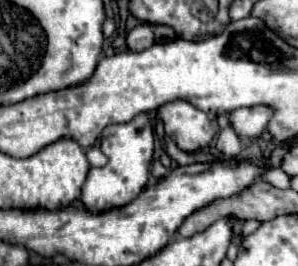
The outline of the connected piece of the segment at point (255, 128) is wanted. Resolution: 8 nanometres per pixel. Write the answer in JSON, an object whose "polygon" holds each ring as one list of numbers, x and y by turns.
{"polygon":[[270,106,238,108,230,116,230,124,238,136,260,136,270,122,274,110]]}

